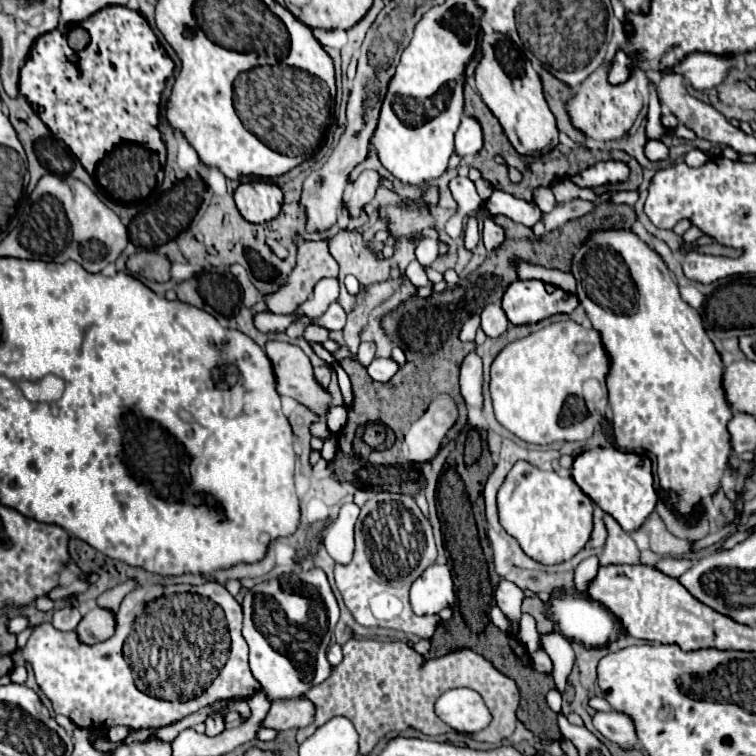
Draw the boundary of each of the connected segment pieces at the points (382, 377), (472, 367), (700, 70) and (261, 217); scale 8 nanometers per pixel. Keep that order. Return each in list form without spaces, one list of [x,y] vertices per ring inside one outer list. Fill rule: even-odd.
[[[374,359],[368,367],[368,375],[374,381],[390,381],[396,371],[398,371],[398,365],[392,359]]]
[[[472,351],[464,357],[460,367],[462,397],[472,407],[482,407],[482,359]]]
[[[688,55],[682,59],[674,73],[684,75],[684,83],[694,89],[712,89],[722,83],[728,69],[736,65],[736,59],[714,59],[714,55]]]
[[[246,181],[234,191],[234,201],[246,221],[264,223],[278,215],[282,207],[282,191],[274,183]]]

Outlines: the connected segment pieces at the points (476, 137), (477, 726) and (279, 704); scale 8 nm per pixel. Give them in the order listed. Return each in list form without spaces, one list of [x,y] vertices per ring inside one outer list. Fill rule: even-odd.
[[[464,115],[460,129],[456,131],[456,155],[468,157],[476,155],[480,149],[482,149],[482,129],[478,127],[476,119]]]
[[[456,687],[442,693],[436,699],[434,711],[458,733],[478,733],[490,723],[490,713],[482,697],[468,687]]]
[[[304,695],[294,699],[276,699],[270,707],[264,727],[272,729],[292,729],[308,727],[314,721],[314,703]]]

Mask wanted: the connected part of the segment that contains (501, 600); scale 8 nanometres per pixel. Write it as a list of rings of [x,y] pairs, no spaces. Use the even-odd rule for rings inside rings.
[[[500,581],[496,591],[494,591],[494,599],[496,605],[502,609],[502,613],[506,615],[506,619],[510,621],[510,635],[516,635],[518,625],[520,625],[520,605],[524,599],[524,593],[518,585],[510,583],[510,581]]]

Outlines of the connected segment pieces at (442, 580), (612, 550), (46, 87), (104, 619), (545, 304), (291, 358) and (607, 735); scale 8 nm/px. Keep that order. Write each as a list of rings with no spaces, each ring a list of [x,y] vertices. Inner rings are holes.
[[[430,565],[410,589],[410,603],[416,615],[436,615],[456,601],[454,581],[448,565]]]
[[[604,513],[604,523],[608,529],[606,545],[600,555],[600,565],[610,565],[610,563],[638,563],[640,561],[640,551],[634,543],[634,539],[620,527],[620,523]]]
[[[110,5],[86,19],[82,27],[90,33],[90,45],[80,53],[68,47],[66,37],[58,29],[36,39],[30,57],[20,71],[20,93],[28,99],[48,129],[72,149],[90,175],[94,175],[98,161],[120,141],[144,143],[152,145],[154,151],[164,151],[158,131],[160,97],[166,79],[174,71],[174,61],[156,39],[148,21],[138,11],[122,5]]]
[[[94,607],[92,611],[88,611],[84,615],[76,633],[82,639],[82,643],[92,645],[92,643],[100,643],[100,641],[110,639],[114,635],[114,629],[116,629],[114,613],[110,609]]]
[[[514,281],[504,297],[502,309],[514,325],[538,323],[558,313],[572,313],[578,307],[578,297],[558,287],[548,287],[542,281]]]
[[[266,341],[264,345],[264,353],[272,363],[272,371],[274,371],[274,379],[276,379],[276,391],[280,395],[288,395],[294,397],[296,401],[304,403],[306,407],[310,407],[318,417],[324,417],[328,407],[330,407],[330,393],[324,391],[316,381],[314,381],[314,373],[312,373],[312,365],[310,359],[304,355],[304,351],[292,343],[282,343],[282,341]]]
[[[614,709],[610,713],[596,713],[594,727],[604,735],[604,739],[616,743],[624,751],[634,749],[638,745],[634,721],[626,713]]]

